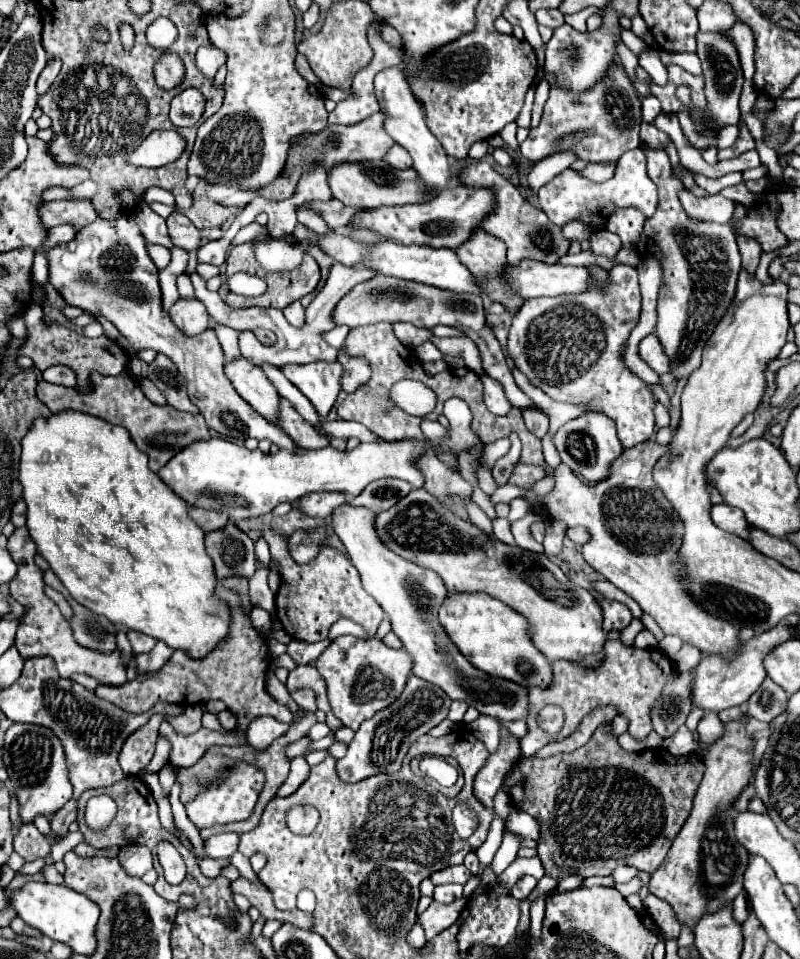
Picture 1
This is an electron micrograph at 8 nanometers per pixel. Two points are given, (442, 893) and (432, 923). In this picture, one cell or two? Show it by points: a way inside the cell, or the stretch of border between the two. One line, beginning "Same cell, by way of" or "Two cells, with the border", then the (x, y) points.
Two cells, with the border (434, 900), (438, 901), (439, 903), (451, 904), (454, 903), (456, 900), (462, 899)

